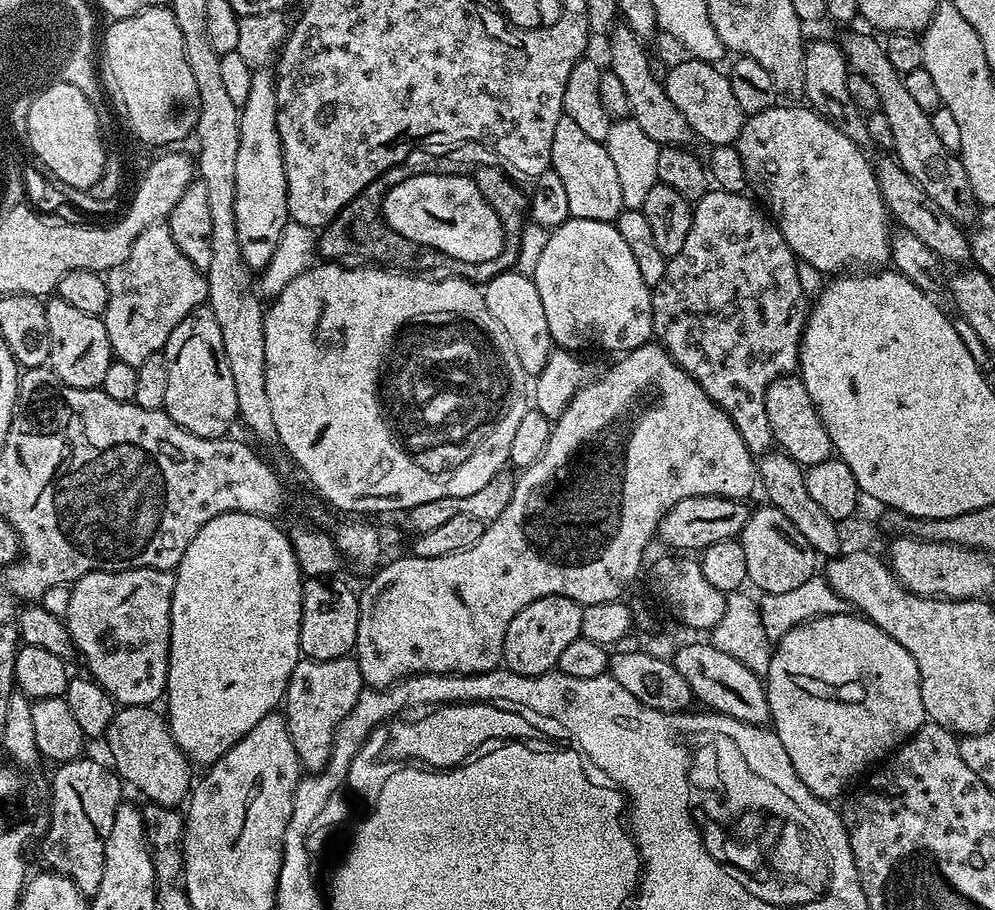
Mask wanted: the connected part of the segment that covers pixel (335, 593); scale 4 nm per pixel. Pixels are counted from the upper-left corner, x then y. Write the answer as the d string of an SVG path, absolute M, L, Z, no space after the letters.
M308 578L300 623L300 651L310 660L333 660L349 655L358 638L360 598L337 578Z

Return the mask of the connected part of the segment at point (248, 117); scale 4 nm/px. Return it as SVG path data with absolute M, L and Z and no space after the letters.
M260 66L253 71L250 78L250 94L246 94L246 102L239 105L239 109L240 129L238 130L238 156L234 158L234 202L232 209L234 210L234 222L238 234L238 246L245 268L263 270L267 267L275 248L279 245L283 228L290 221L284 151L276 121L276 78L271 67Z

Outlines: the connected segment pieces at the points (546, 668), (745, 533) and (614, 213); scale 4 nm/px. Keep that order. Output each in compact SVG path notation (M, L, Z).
M547 596L530 602L506 626L502 664L507 671L519 676L540 676L553 671L558 662L558 654L570 646L570 642L581 639L582 607L565 596Z
M764 506L764 509L757 516L755 513L749 518L746 526L740 531L738 539L742 551L746 554L747 583L753 584L758 590L757 593L783 594L785 590L794 590L797 586L802 586L802 582L806 582L812 576L817 575L818 557L816 552L810 546L810 542L806 542L802 530L798 530L798 526L794 526L794 522L790 522L790 518L786 518L786 514L782 514L782 510Z
M568 116L554 126L552 167L566 185L566 198L570 201L569 217L573 220L586 218L590 222L613 223L625 207L622 189L618 182L617 167L607 153L605 141L589 138Z

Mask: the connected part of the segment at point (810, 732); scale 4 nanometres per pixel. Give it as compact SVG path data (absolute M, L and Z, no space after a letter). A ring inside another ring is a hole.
M859 614L819 616L817 620L808 620L805 624L799 624L794 630L790 630L790 634L786 634L775 645L772 661L766 673L766 691L771 731L776 733L778 742L782 742L782 746L794 766L794 774L798 774L798 778L802 778L805 786L819 800L835 801L835 796L855 776L862 775L864 771L867 773L877 762L891 756L904 741L911 740L913 734L926 723L924 707L922 706L920 675L914 658L910 658L906 646L898 646L898 642L894 642L894 638L890 638L890 634L886 634L881 628L874 626L868 619Z

